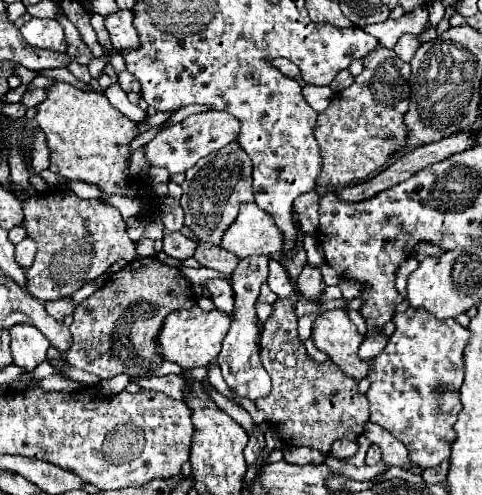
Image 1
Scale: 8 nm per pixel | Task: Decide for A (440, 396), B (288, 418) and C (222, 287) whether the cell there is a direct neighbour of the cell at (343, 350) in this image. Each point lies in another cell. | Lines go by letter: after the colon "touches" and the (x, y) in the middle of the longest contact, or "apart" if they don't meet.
A: touches (370, 368)
B: touches (342, 370)
C: apart

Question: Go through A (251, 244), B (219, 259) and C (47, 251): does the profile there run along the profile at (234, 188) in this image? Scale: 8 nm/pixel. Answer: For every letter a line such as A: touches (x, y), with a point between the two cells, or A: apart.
A: touches (234, 220)
B: touches (209, 242)
C: apart

